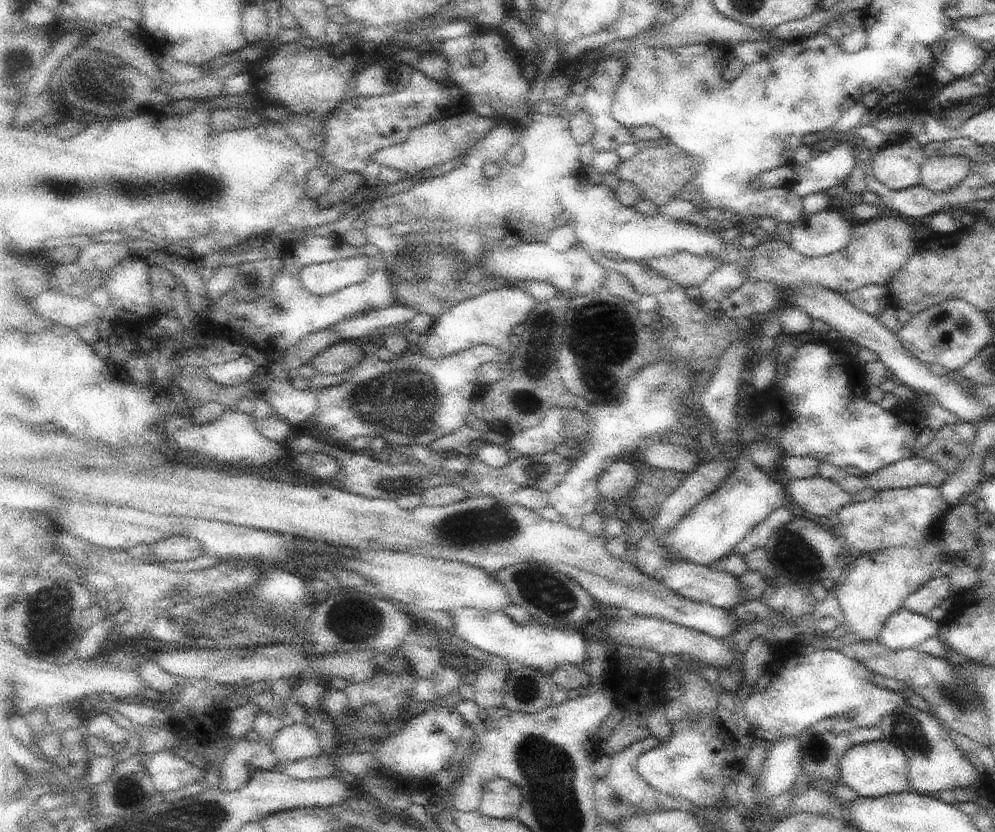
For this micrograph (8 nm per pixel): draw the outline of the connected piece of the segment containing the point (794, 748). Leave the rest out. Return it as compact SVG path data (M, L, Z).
M797 738L776 740L758 776L760 790L769 800L791 789L802 770L802 747Z

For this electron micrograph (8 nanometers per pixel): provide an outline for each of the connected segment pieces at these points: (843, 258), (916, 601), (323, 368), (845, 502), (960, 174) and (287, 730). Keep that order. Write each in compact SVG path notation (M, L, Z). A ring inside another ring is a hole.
M885 213L882 218L859 221L854 225L853 240L842 250L822 257L806 257L799 254L780 237L757 245L752 250L752 260L746 268L747 280L772 280L784 289L822 284L838 294L876 285L886 286L900 268L916 254L918 238L914 236L912 222L897 214Z
M938 575L922 588L916 590L904 604L904 608L912 610L921 616L929 617L934 608L940 606L944 600L955 597L952 594L947 576Z
M338 340L311 360L313 369L316 374L342 374L356 369L366 355L364 348L350 340Z
M819 475L808 479L788 479L786 488L794 502L812 516L829 518L832 513L854 503L853 496L844 492L838 482Z
M937 155L926 158L921 168L922 182L932 192L954 190L972 174L972 161L965 156Z
M308 721L304 724L283 725L271 743L279 766L308 757L317 757L323 751L320 735Z

